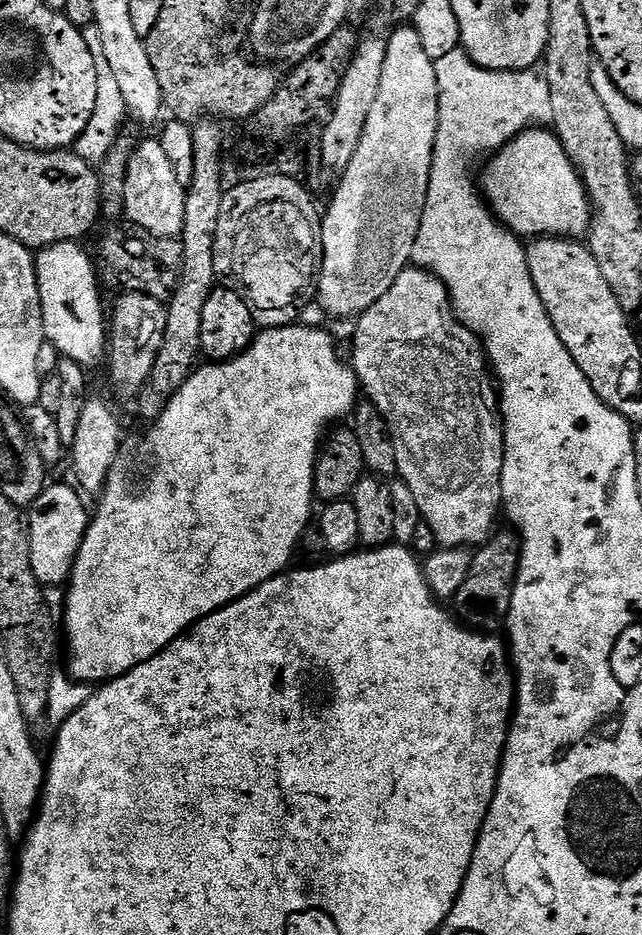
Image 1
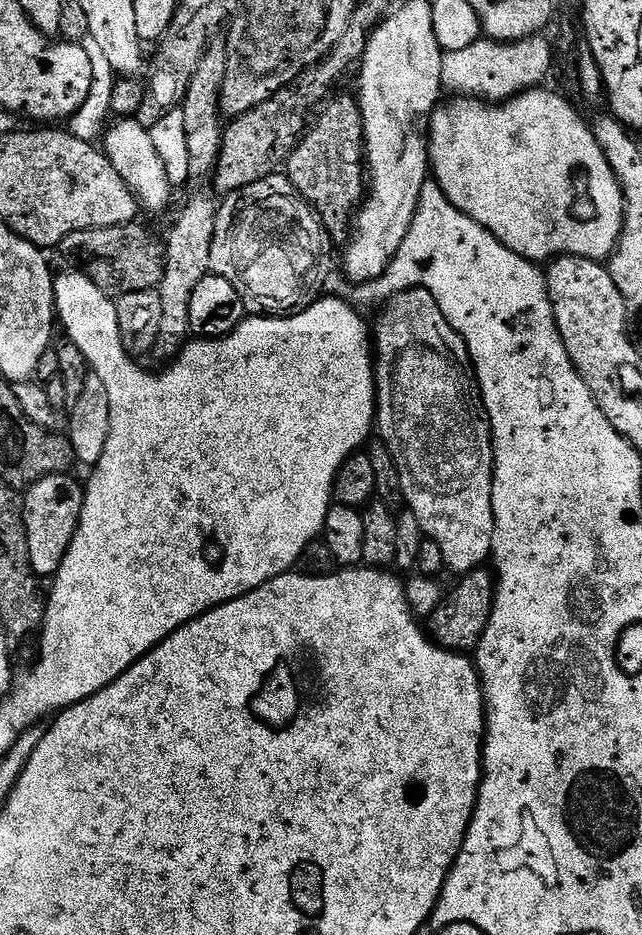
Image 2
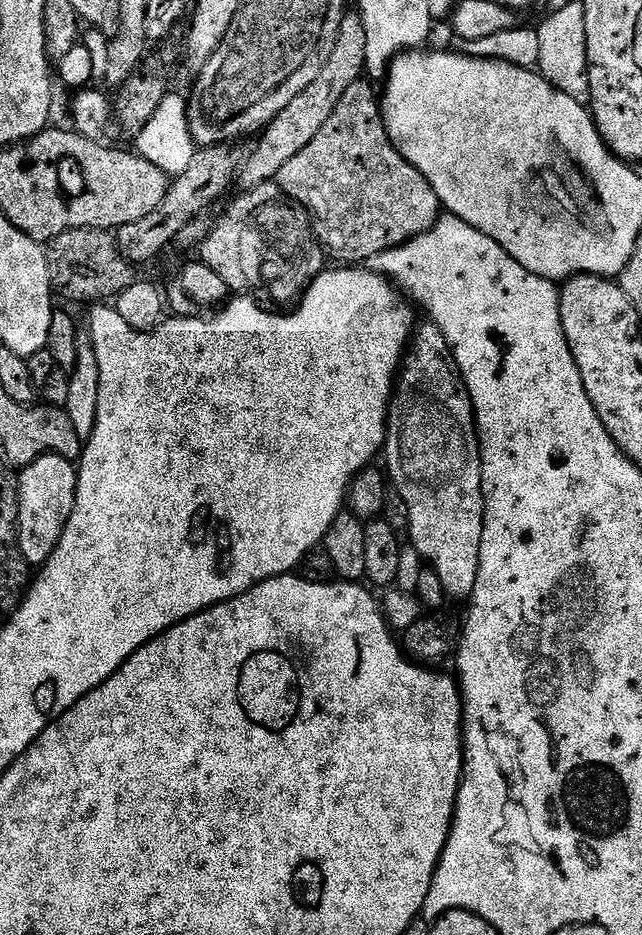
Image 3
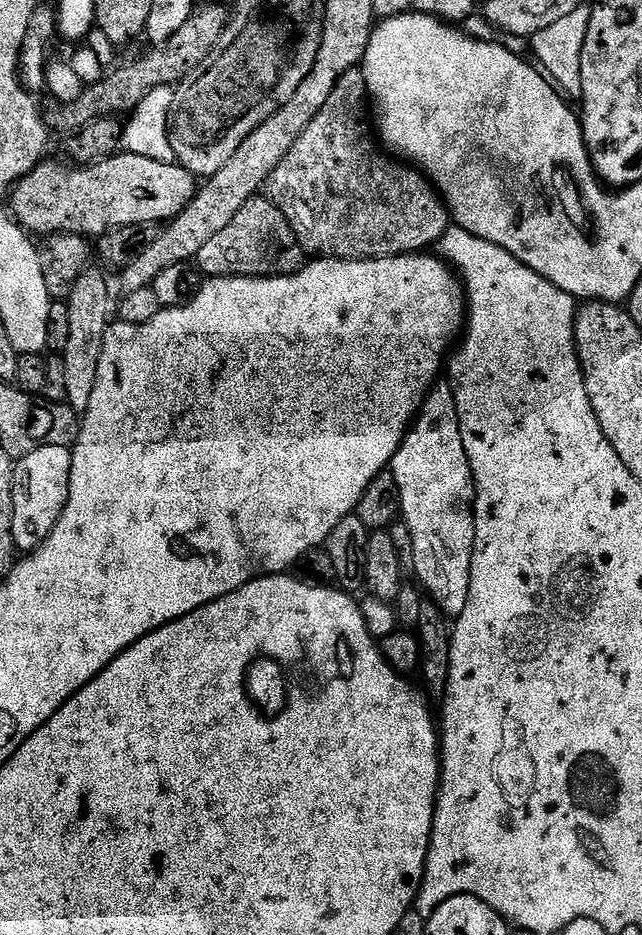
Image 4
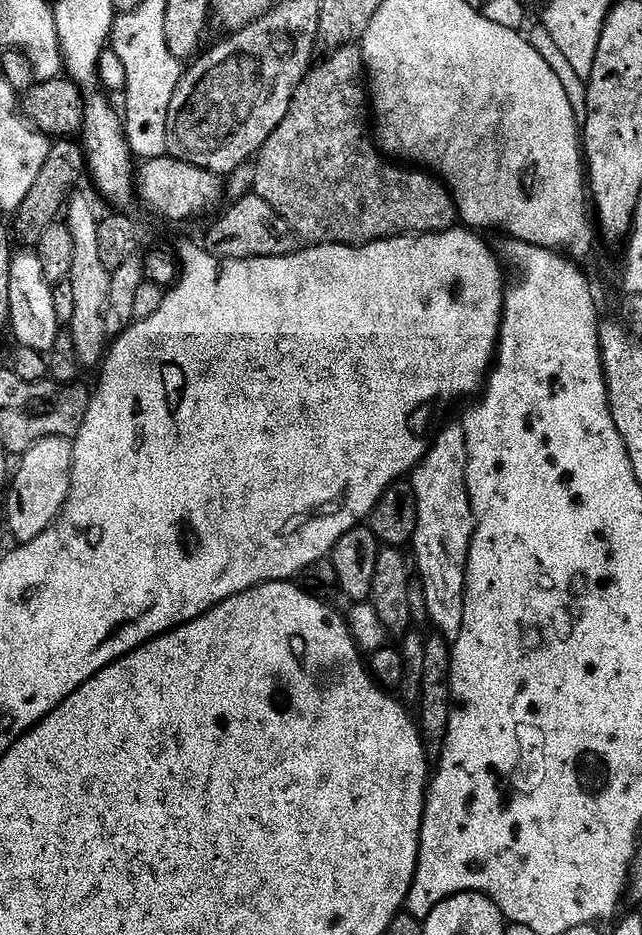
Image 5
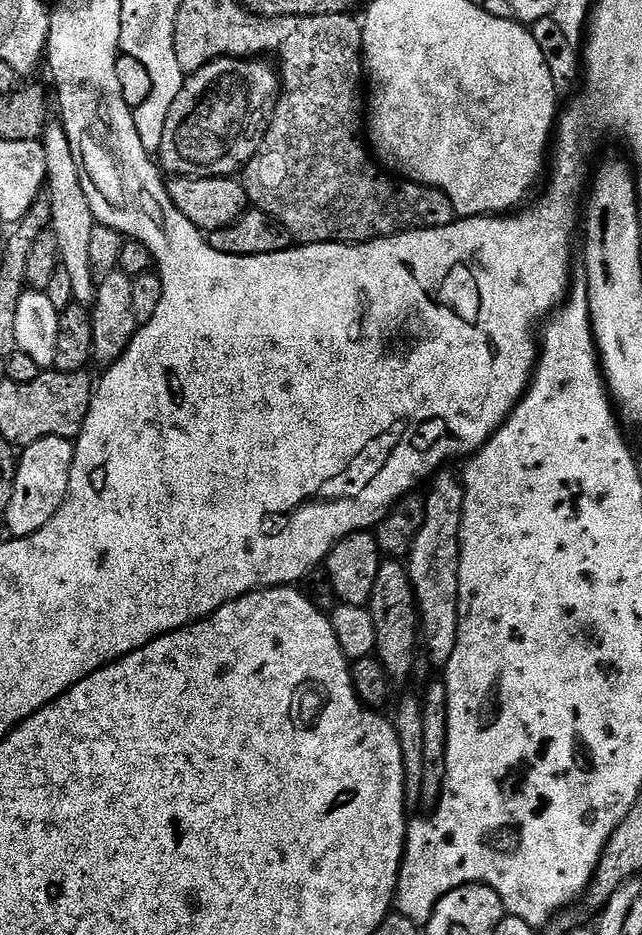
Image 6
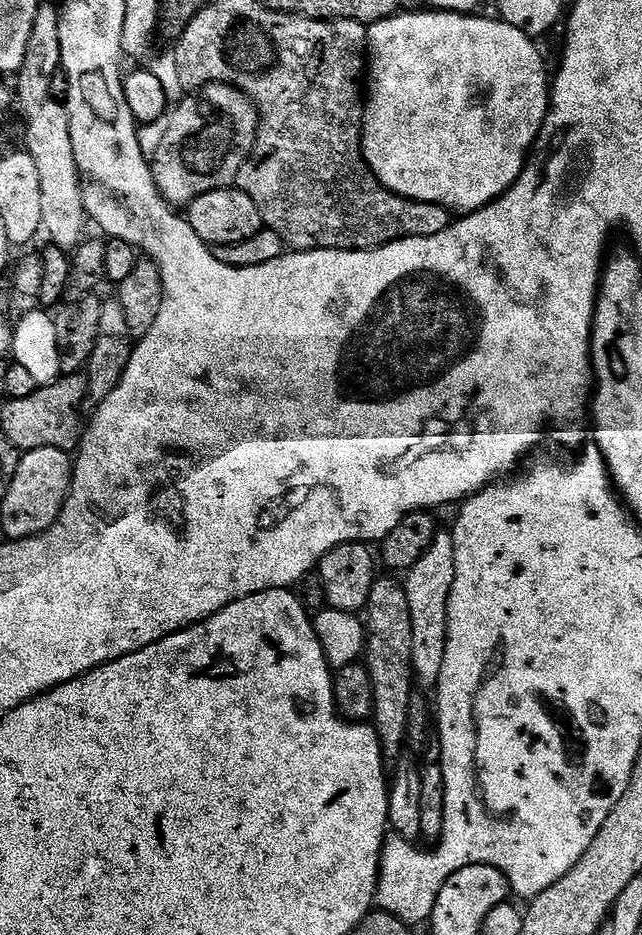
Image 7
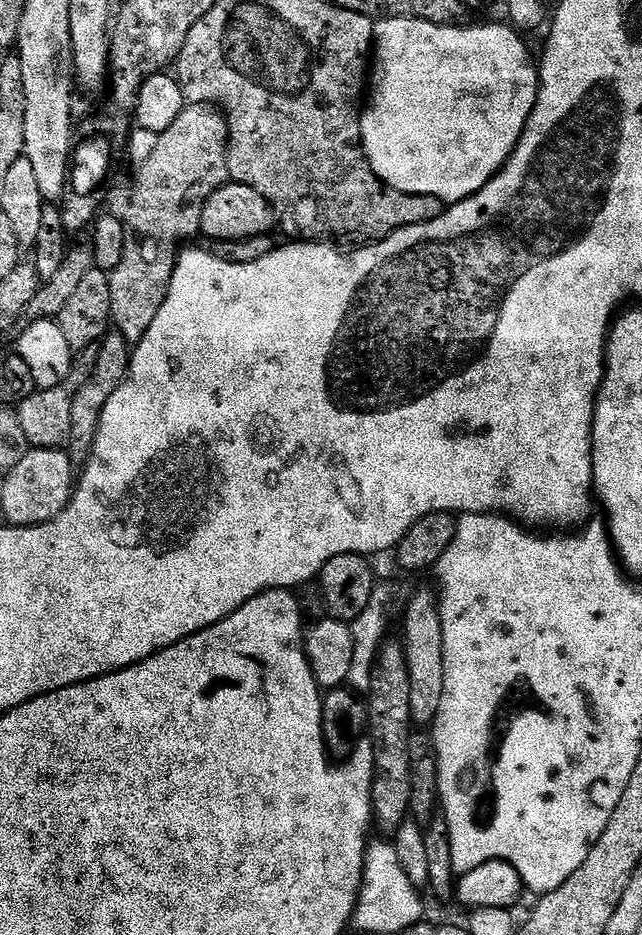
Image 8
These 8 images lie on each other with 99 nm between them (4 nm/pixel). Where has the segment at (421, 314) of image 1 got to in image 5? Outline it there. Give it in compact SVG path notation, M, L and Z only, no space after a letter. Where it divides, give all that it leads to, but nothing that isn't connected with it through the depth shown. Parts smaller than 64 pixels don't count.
M456 423L448 424L438 432L429 443L428 452L410 473L418 512L410 551L416 555L414 568L420 571L428 620L444 640L455 642L464 625L464 573L468 571L468 547L472 541L474 517L466 486L464 463L468 455L464 429Z

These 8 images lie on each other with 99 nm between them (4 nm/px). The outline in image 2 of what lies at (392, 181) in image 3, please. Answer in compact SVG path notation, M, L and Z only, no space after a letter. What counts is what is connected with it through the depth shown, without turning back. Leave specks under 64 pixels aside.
M333 95L323 105L322 111L315 117L315 120L317 119L316 125L314 125L314 120L311 127L303 133L302 139L296 145L296 149L292 151L292 155L286 161L288 181L312 205L329 233L344 232L347 228L349 231L350 221L353 219L354 213L357 211L358 205L366 192L364 123L360 113L360 101L355 95L335 96Z

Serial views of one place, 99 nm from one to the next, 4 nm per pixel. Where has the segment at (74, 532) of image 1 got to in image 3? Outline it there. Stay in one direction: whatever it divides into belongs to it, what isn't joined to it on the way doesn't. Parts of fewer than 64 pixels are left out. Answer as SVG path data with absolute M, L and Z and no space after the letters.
M40 456L31 461L18 476L20 498L20 549L29 565L43 566L58 546L66 530L66 522L76 501L78 468L67 456Z

